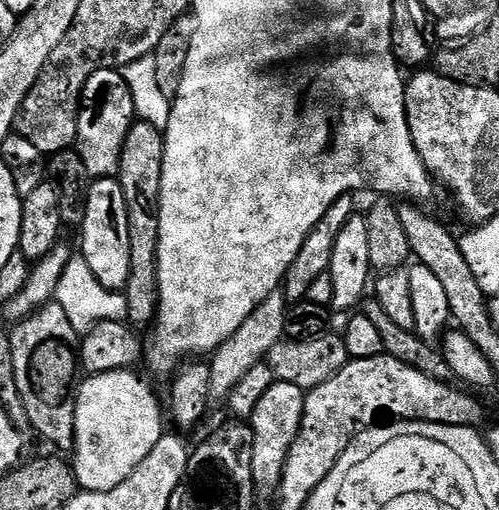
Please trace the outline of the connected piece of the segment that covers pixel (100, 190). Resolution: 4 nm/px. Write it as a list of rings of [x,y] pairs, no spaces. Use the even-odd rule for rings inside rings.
[[[118,178],[97,179],[88,186],[81,230],[81,254],[85,261],[89,261],[93,277],[97,277],[105,289],[122,292],[129,281],[129,213],[125,213],[125,193]]]

